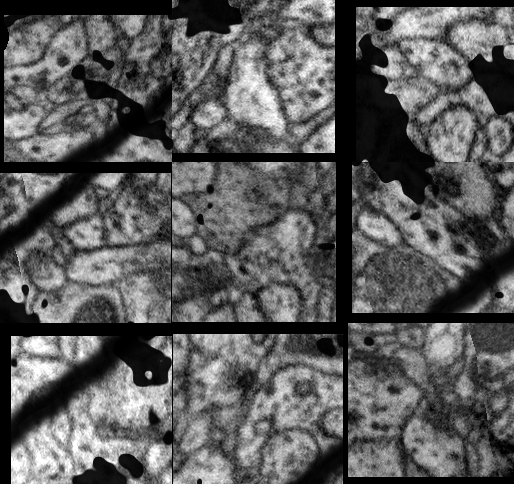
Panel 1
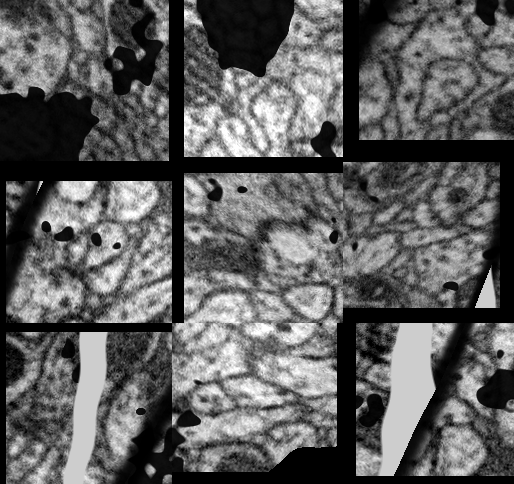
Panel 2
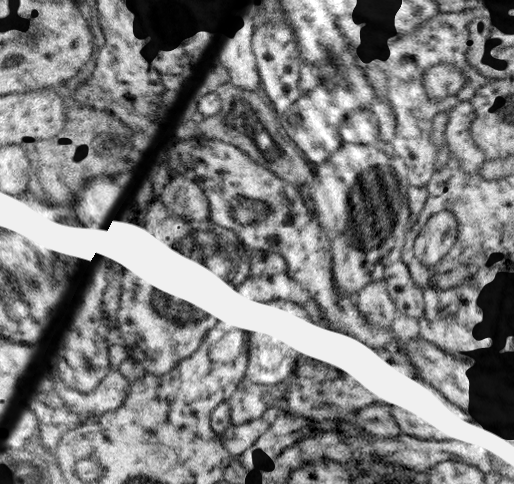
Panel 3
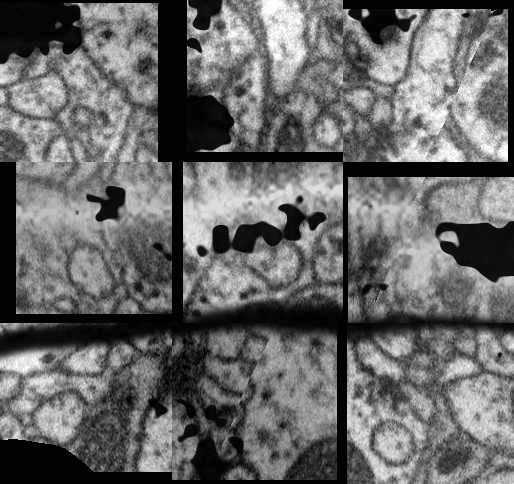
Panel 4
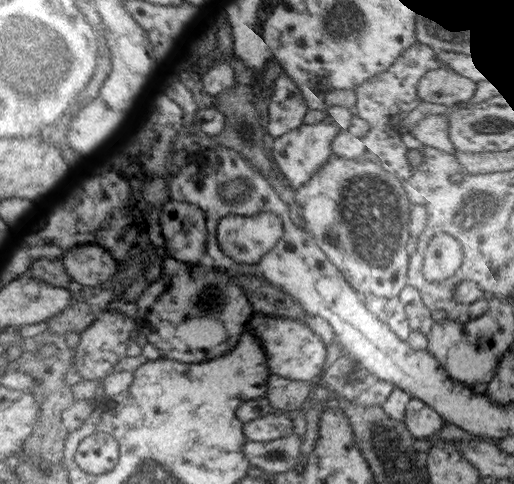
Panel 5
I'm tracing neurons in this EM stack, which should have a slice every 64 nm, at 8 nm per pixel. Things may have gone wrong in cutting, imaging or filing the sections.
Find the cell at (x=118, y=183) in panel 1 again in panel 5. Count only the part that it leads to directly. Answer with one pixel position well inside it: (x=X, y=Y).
(x=296, y=354)

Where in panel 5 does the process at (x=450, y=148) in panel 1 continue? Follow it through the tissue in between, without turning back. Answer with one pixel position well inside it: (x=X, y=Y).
(x=450, y=472)

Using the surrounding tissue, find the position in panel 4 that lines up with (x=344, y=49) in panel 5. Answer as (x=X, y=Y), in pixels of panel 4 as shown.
(x=146, y=65)

